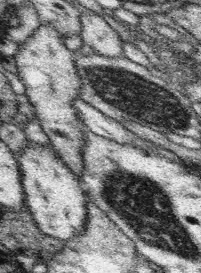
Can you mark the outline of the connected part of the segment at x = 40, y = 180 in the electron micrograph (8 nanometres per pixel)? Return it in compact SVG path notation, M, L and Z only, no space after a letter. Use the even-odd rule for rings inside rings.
M29 142L22 152L16 153L21 169L22 187L26 197L28 212L35 218L38 228L63 243L80 236L86 226L87 194L78 179L53 152L53 147L40 147Z

